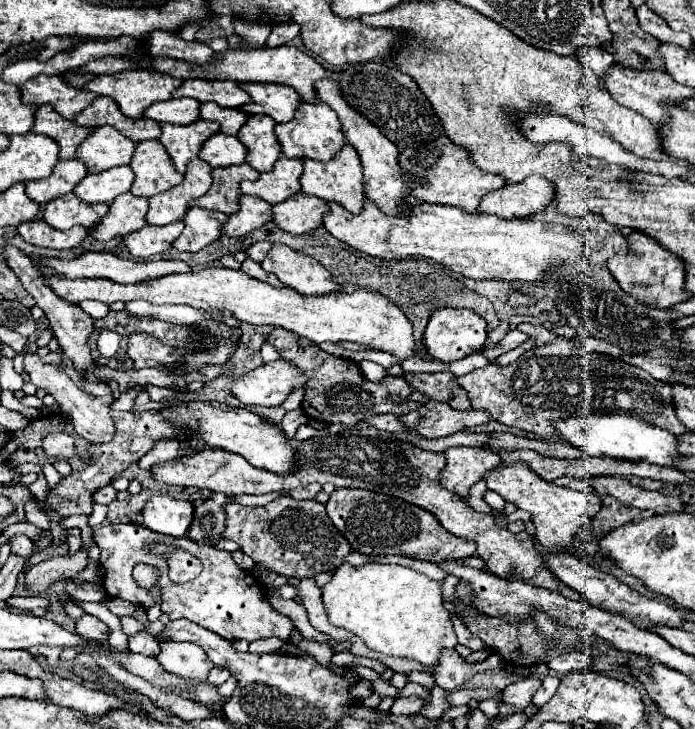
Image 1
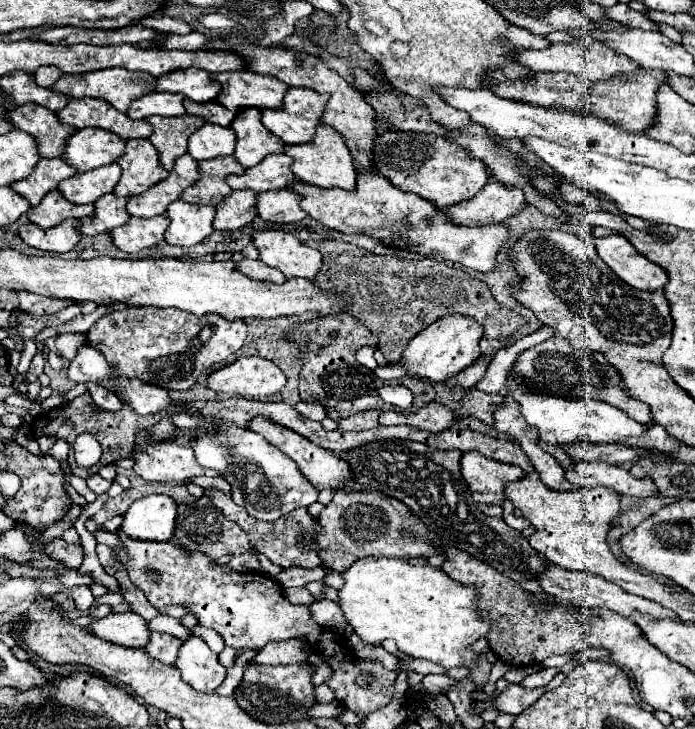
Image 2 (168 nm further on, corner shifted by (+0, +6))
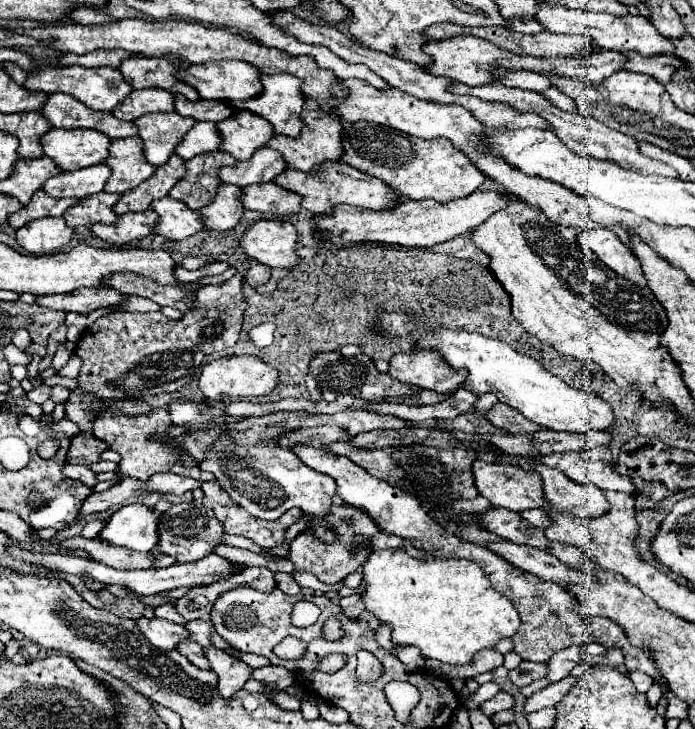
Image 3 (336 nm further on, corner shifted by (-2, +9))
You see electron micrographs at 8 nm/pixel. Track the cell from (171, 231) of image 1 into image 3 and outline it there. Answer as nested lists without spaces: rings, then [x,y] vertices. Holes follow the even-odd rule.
[[[153,209],[141,211],[141,213],[123,213],[119,215],[117,223],[113,225],[93,225],[91,231],[101,237],[103,241],[121,247],[127,245],[131,241],[149,237],[151,233],[155,233],[155,225],[159,223],[159,215]]]

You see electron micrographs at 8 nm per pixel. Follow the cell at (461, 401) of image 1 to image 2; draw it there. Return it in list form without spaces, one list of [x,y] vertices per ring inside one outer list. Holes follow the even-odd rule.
[[[471,388],[465,392],[461,400],[461,414],[463,416],[475,416],[479,420],[485,420],[489,424],[495,424],[493,412],[503,406],[503,396],[501,394],[485,394],[477,388]]]

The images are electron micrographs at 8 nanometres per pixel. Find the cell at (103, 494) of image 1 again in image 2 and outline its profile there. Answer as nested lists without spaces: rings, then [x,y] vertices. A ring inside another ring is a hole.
[[[93,474],[93,476],[87,478],[87,486],[89,486],[97,496],[101,496],[101,494],[105,494],[107,488],[111,486],[111,480],[103,480],[99,474]]]

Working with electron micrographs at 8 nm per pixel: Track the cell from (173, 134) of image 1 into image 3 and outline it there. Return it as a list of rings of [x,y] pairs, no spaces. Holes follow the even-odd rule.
[[[149,113],[135,119],[139,135],[143,139],[143,151],[153,165],[165,165],[175,153],[181,139],[195,125],[195,119],[179,113]]]

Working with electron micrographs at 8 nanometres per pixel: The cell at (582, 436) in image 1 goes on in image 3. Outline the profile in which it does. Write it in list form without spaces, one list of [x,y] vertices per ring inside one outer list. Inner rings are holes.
[[[379,313],[383,331],[389,331],[393,335],[409,335],[413,333],[417,339],[417,347],[421,349],[439,349],[445,357],[445,361],[453,369],[465,367],[469,371],[463,387],[473,393],[485,393],[491,391],[499,397],[501,403],[511,405],[519,413],[523,413],[527,419],[535,421],[541,427],[547,427],[551,431],[567,431],[567,433],[589,433],[589,431],[609,431],[615,425],[615,413],[613,407],[601,399],[599,395],[587,393],[583,389],[569,387],[559,377],[545,371],[539,361],[521,355],[513,351],[503,341],[479,335],[479,333],[467,333],[467,331],[451,331],[451,329],[433,329],[425,331],[423,327],[415,325],[405,313]]]

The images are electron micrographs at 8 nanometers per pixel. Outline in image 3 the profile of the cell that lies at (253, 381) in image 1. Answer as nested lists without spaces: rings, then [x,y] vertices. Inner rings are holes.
[[[233,355],[207,363],[199,377],[199,389],[207,401],[223,401],[225,397],[261,397],[269,395],[279,383],[279,373],[275,367],[267,365],[255,355]]]

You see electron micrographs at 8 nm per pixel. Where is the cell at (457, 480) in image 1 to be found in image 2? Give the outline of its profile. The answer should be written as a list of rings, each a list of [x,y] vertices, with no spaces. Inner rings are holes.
[[[465,452],[461,460],[461,474],[469,484],[475,502],[501,506],[505,502],[505,486],[521,480],[527,474],[509,464],[483,458],[479,452]]]

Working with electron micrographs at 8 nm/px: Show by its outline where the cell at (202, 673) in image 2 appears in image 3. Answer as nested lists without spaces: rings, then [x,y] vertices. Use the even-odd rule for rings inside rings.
[[[207,647],[207,661],[211,671],[217,675],[217,689],[221,697],[233,697],[243,683],[251,677],[251,667],[245,665],[243,661],[237,661],[235,657],[227,655],[225,651],[217,647]]]

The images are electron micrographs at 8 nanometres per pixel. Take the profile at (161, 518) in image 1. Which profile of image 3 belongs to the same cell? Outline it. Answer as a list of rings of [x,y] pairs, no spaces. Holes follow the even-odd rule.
[[[131,503],[117,509],[109,517],[99,537],[111,545],[147,553],[155,549],[155,541],[159,541],[157,523],[159,523],[159,517],[153,507],[147,507],[143,503]]]

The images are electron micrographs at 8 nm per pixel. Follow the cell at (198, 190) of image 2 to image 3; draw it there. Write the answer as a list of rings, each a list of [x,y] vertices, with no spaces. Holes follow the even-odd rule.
[[[211,151],[189,159],[187,175],[169,191],[169,197],[185,201],[191,209],[203,209],[203,205],[209,205],[215,199],[215,193],[221,185],[217,171],[223,165],[235,163],[237,159],[223,151]]]

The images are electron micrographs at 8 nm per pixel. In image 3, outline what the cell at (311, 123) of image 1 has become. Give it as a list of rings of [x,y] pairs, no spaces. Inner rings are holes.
[[[263,75],[263,93],[249,101],[231,103],[237,109],[249,109],[255,115],[267,119],[277,135],[297,137],[303,129],[301,109],[305,95],[301,91],[303,81],[291,75]]]

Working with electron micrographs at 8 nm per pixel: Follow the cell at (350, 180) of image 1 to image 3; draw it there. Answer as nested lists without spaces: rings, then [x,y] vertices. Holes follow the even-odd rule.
[[[305,107],[303,109],[303,131],[299,137],[285,137],[285,135],[275,135],[267,145],[275,151],[279,151],[289,167],[299,169],[303,173],[313,173],[315,165],[323,165],[327,161],[339,161],[343,155],[343,145],[341,145],[341,123],[329,117],[329,113],[321,111],[319,107]]]

